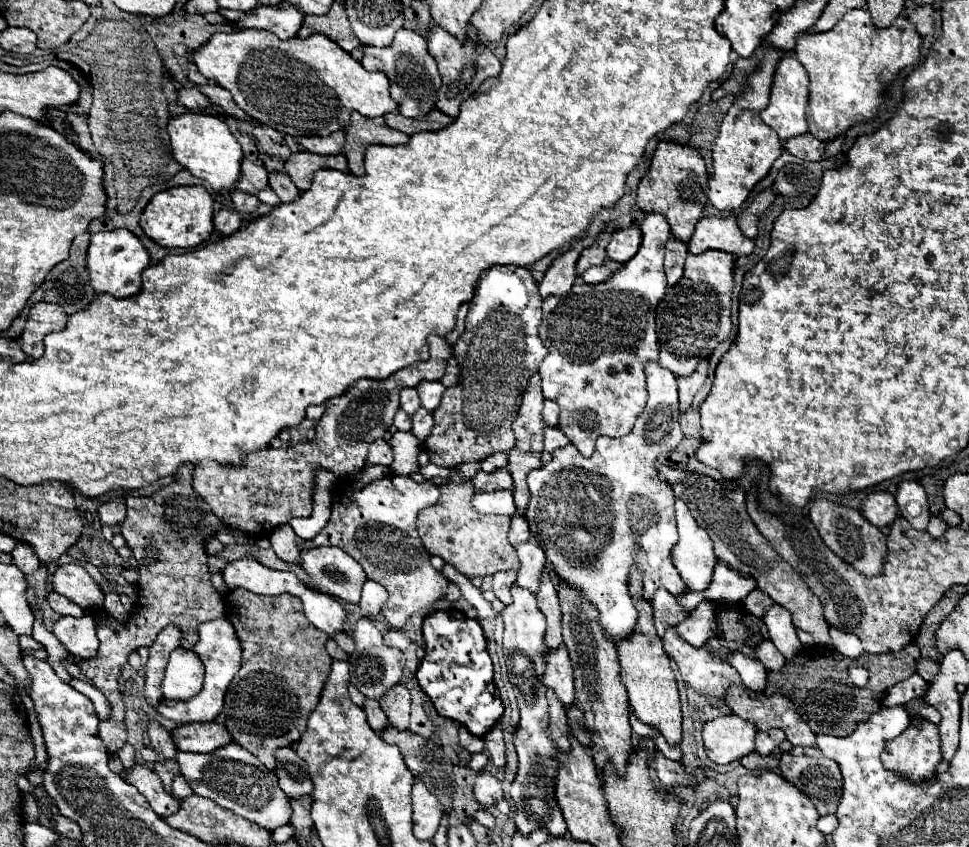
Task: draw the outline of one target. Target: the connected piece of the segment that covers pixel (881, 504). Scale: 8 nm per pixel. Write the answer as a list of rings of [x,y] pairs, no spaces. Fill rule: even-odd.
[[[872,492],[864,498],[860,514],[874,526],[890,526],[894,516],[898,518],[898,506],[892,494],[888,492]]]

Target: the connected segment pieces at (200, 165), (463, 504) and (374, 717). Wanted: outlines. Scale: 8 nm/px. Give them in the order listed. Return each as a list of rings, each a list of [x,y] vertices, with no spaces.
[[[186,112],[180,116],[170,116],[168,134],[172,140],[172,154],[176,162],[182,168],[186,168],[192,176],[206,180],[216,192],[220,192],[222,188],[230,188],[238,182],[242,150],[222,118],[202,112]]]
[[[472,482],[444,484],[440,500],[418,514],[418,532],[422,544],[430,554],[444,558],[468,578],[488,576],[500,570],[518,570],[516,550],[508,542],[510,516],[484,516],[476,512],[470,504],[472,496]]]
[[[368,698],[368,700],[364,700],[362,708],[364,708],[366,716],[368,716],[368,724],[372,726],[372,730],[382,732],[382,730],[386,728],[386,724],[388,724],[388,718],[386,718],[384,710],[380,708],[378,700],[370,700],[370,698]]]

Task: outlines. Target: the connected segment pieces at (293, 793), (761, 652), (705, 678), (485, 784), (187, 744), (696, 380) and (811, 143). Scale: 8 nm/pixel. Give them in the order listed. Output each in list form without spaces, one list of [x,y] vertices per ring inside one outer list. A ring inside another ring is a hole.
[[[292,746],[278,748],[274,774],[278,776],[278,784],[288,798],[300,798],[304,794],[312,794],[312,780],[308,768]]]
[[[762,640],[760,644],[754,646],[756,658],[766,666],[766,670],[780,670],[784,666],[784,656],[774,648],[770,640]]]
[[[674,628],[666,630],[662,642],[666,654],[672,658],[678,672],[682,674],[682,680],[694,690],[722,698],[728,686],[744,686],[738,672],[728,666],[720,656],[712,656],[706,646],[698,650],[692,648],[676,634]]]
[[[480,772],[476,776],[476,784],[474,784],[474,796],[480,802],[480,806],[490,808],[494,806],[498,800],[502,800],[502,788],[500,788],[500,780],[488,772]]]
[[[216,722],[178,726],[172,730],[172,740],[182,752],[212,752],[232,742],[228,730]]]
[[[704,360],[692,376],[686,378],[676,378],[678,380],[678,392],[680,392],[680,408],[690,408],[694,394],[702,388],[708,372],[708,360]]]
[[[802,134],[802,136],[794,136],[790,140],[784,142],[784,150],[790,152],[792,156],[796,158],[802,158],[802,160],[820,160],[824,150],[826,150],[828,142],[820,142],[816,140],[812,134]]]

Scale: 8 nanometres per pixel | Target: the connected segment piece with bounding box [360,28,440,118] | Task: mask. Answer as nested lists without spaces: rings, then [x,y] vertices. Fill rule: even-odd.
[[[400,30],[388,48],[370,48],[364,46],[364,58],[360,60],[366,70],[384,72],[390,80],[390,96],[398,102],[398,110],[406,118],[426,116],[434,108],[434,100],[440,88],[440,74],[436,70],[434,58],[426,50],[424,36],[414,30]]]

